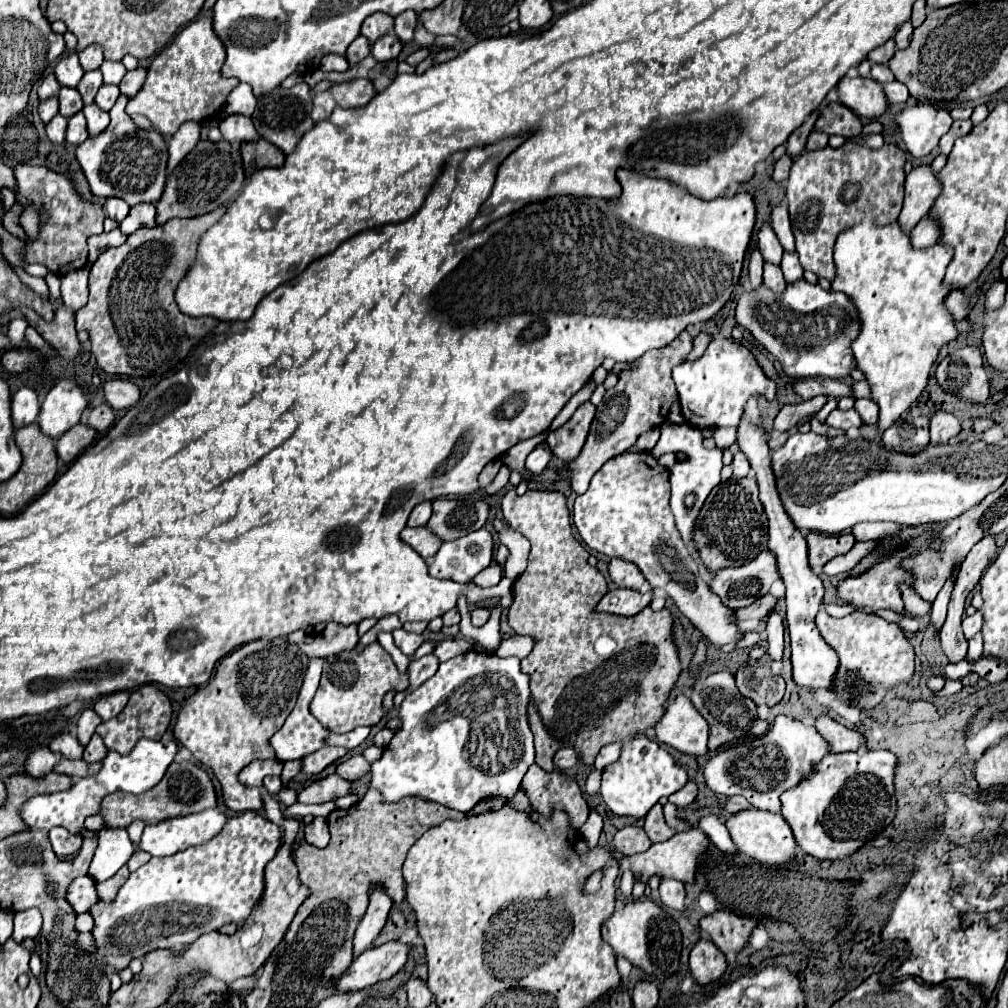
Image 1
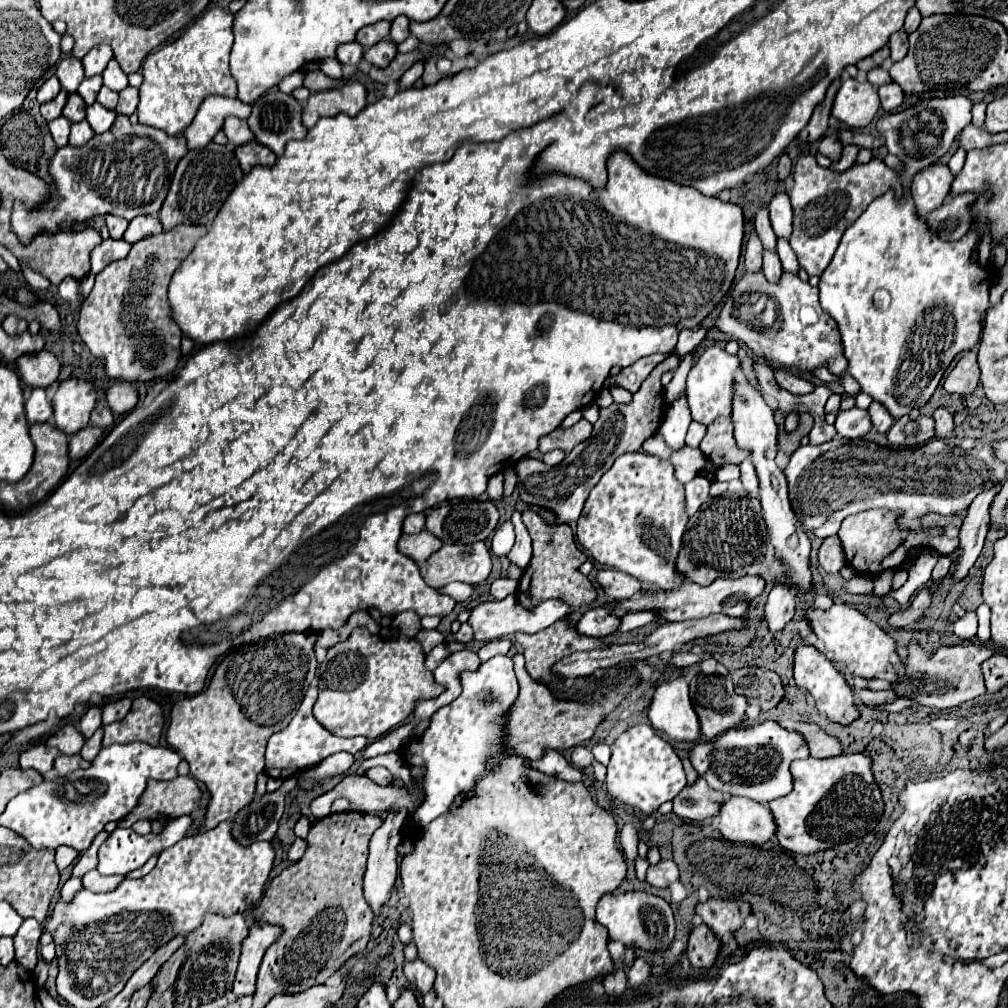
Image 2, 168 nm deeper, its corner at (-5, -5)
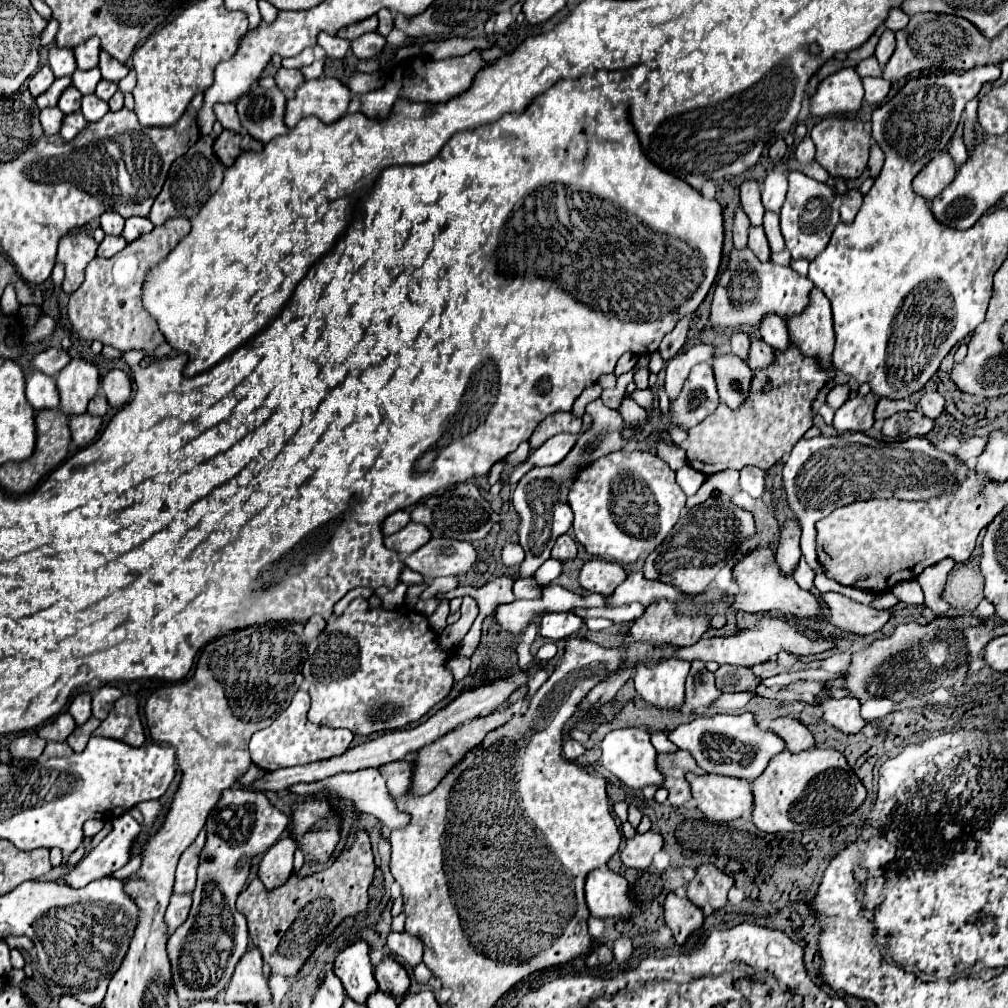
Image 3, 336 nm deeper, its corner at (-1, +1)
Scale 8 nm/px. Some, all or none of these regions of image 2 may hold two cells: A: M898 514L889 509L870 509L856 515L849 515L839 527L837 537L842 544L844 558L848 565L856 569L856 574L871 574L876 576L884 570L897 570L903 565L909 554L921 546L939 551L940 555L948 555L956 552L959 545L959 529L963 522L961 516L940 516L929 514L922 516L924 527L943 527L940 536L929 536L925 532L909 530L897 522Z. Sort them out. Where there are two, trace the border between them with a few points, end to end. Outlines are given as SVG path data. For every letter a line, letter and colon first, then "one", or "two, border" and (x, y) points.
A: one

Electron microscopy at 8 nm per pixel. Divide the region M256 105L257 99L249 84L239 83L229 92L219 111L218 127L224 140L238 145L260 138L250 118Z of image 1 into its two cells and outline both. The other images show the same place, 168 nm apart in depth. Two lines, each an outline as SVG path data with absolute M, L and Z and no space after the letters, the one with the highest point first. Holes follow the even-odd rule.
M239 83L225 99L221 110L220 118L235 114L242 114L250 117L256 108L257 99L253 95L252 88L249 84Z
M242 114L222 117L218 127L223 134L223 139L235 145L260 138L251 118Z

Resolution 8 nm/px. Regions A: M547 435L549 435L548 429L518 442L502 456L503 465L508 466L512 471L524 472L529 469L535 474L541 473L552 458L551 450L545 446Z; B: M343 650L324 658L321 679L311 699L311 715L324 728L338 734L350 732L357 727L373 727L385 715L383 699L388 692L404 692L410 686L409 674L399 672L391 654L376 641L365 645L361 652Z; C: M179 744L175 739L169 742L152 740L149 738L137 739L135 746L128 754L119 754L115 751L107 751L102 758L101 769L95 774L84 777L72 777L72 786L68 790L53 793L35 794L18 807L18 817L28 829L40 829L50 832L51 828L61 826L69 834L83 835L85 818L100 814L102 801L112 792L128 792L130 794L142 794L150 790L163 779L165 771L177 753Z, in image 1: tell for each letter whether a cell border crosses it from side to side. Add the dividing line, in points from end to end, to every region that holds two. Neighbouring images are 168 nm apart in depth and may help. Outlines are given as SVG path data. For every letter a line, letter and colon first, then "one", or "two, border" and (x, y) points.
A: two, border (544, 445), (537, 445), (526, 456), (526, 468)
B: one
C: one

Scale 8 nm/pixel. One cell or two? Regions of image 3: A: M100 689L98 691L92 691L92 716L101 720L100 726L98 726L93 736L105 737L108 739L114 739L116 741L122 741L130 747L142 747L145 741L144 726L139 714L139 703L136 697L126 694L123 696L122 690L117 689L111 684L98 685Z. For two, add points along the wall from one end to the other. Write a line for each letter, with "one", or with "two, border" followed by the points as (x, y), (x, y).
A: two, border (123, 696), (113, 704), (103, 720)

